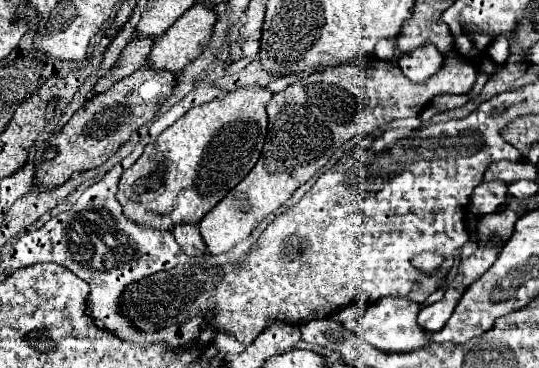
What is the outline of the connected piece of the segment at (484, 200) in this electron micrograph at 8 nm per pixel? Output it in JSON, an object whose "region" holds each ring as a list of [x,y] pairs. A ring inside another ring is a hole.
{"region":[[[491,181],[491,183],[481,183],[477,189],[473,189],[469,209],[473,209],[473,217],[483,217],[485,213],[493,213],[507,195],[507,185],[501,181]]]}

